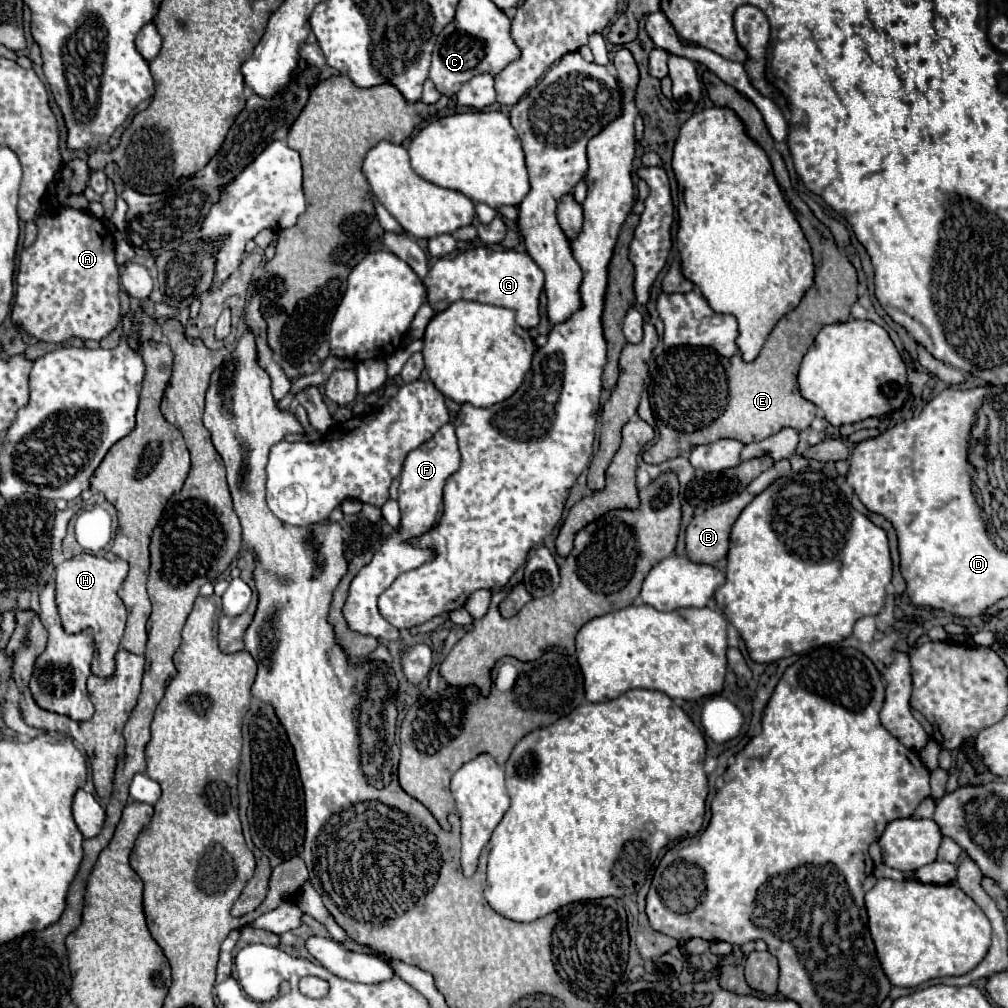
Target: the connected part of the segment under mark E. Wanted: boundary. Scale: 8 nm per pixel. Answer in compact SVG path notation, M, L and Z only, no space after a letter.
M709 70L703 72L701 80L713 104L729 106L731 110L735 110L737 116L745 122L747 134L755 142L759 142L761 148L767 152L777 182L785 194L785 200L793 210L793 214L797 214L805 238L811 244L817 270L815 270L815 284L807 290L801 304L777 322L761 354L753 362L743 362L741 354L735 354L733 358L723 358L715 350L701 346L669 348L653 360L649 368L651 370L649 400L661 440L643 454L645 462L649 464L661 464L667 458L679 456L679 442L681 444L685 442L691 448L699 444L717 442L721 438L733 438L733 440L737 438L739 442L749 444L765 440L777 434L777 430L781 428L795 428L795 430L809 428L817 414L817 406L805 400L799 392L797 386L799 364L807 348L813 344L817 332L827 324L847 322L851 306L857 300L857 270L847 260L847 256L843 256L837 250L831 230L813 216L809 206L791 188L785 162L781 154L775 150L775 140L771 138L759 110L753 106L753 102L749 102L745 96L733 90L733 86L725 86L725 82L721 82L713 72Z

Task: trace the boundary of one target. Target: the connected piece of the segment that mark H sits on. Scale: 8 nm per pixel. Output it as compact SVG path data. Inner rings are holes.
M79 554L71 560L65 560L55 568L55 598L64 630L69 634L81 632L87 628L98 631L95 638L95 654L91 662L91 672L95 676L111 676L115 670L115 652L119 648L123 628L125 628L125 606L117 596L119 586L127 576L125 560L105 560L91 554Z

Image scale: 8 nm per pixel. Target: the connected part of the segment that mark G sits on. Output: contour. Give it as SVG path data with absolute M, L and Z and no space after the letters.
M477 246L457 256L439 258L425 276L425 288L435 314L447 310L457 300L473 300L513 310L517 326L525 330L539 324L539 294L543 290L543 276L541 268L531 260L527 252Z

